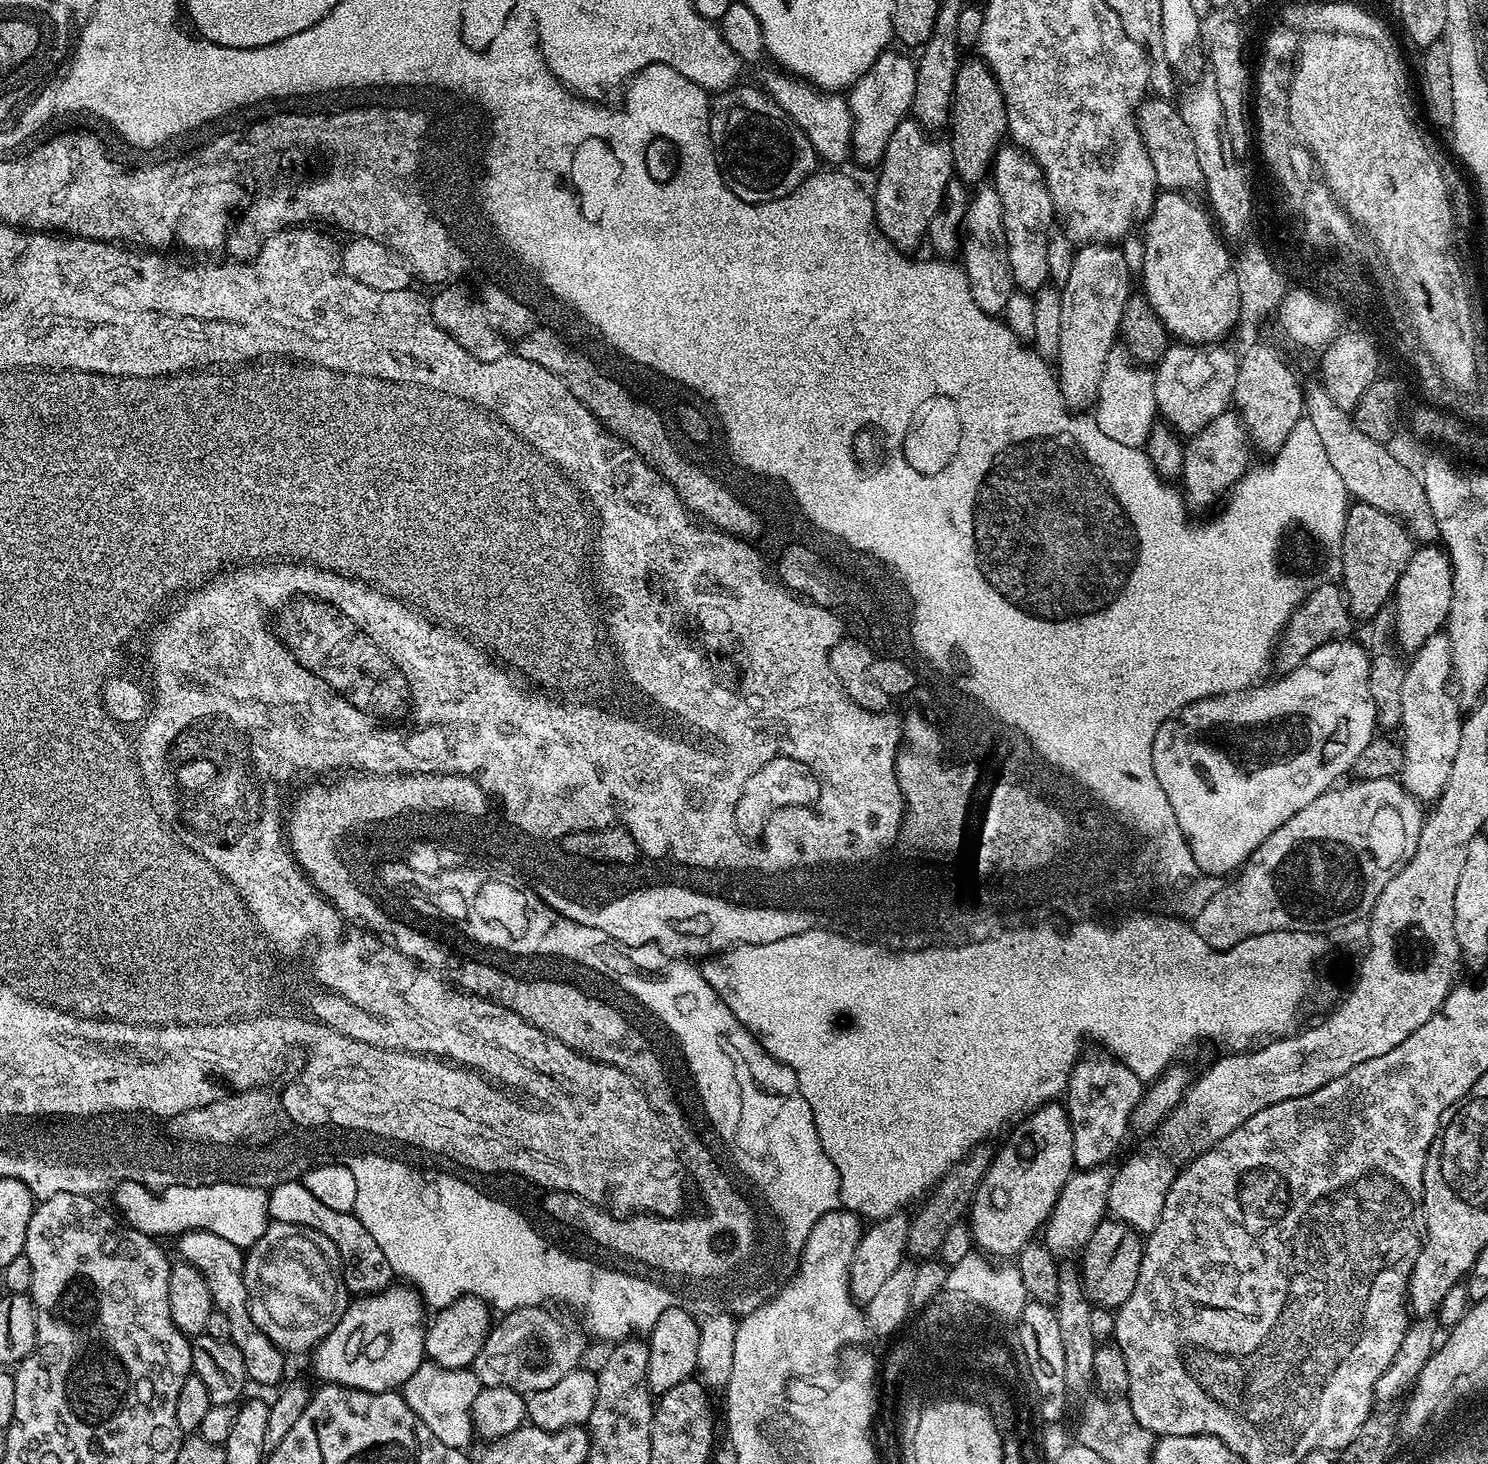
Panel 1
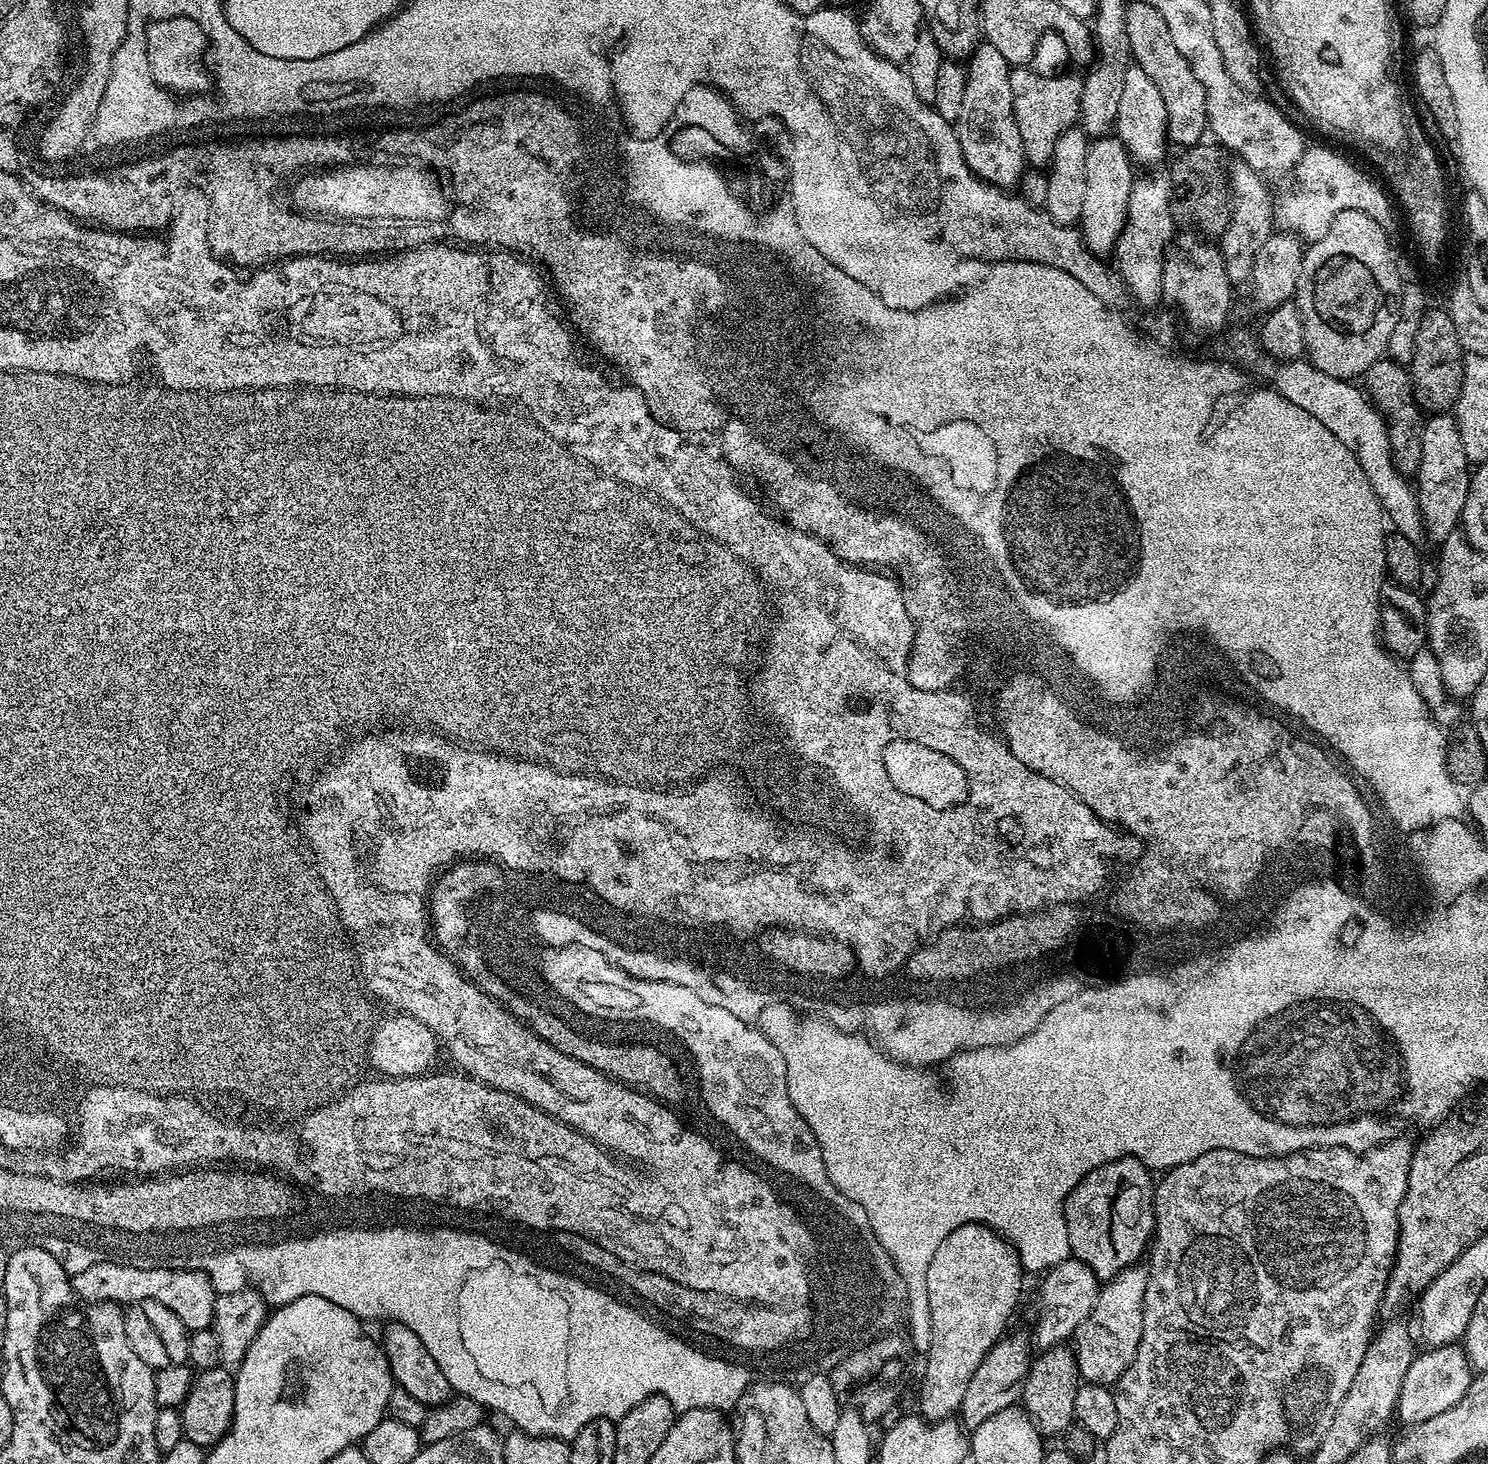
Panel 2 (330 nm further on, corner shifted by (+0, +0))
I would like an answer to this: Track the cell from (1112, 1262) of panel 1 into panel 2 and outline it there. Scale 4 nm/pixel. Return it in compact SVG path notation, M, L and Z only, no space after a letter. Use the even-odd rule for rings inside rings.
M1068 1346L1045 1348L1039 1353L1040 1357L1031 1361L1028 1374L1024 1378L1022 1407L1036 1427L1041 1437L1064 1434L1074 1424L1075 1394L1081 1386L1080 1371L1076 1365L1076 1352Z

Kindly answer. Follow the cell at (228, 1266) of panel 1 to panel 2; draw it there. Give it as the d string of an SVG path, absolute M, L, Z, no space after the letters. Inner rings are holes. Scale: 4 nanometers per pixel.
M95 1263L71 1277L77 1296L88 1303L117 1303L121 1306L138 1301L161 1302L176 1314L188 1331L202 1331L213 1325L218 1294L208 1275L200 1269L142 1268L128 1264Z

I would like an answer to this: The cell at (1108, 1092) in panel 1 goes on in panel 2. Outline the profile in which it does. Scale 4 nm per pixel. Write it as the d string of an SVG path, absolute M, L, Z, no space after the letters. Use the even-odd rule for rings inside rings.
M1132 1156L1126 1158L1118 1158L1114 1162L1106 1162L1102 1166L1098 1166L1094 1170L1087 1172L1078 1182L1078 1186L1072 1188L1072 1192L1064 1200L1064 1229L1068 1235L1068 1251L1075 1259L1083 1262L1090 1271L1096 1276L1097 1281L1107 1282L1113 1280L1122 1270L1133 1267L1137 1263L1136 1260L1140 1255L1145 1255L1146 1249L1149 1247L1150 1241L1154 1235L1156 1226L1156 1213L1154 1211L1154 1176L1145 1164L1140 1160L1135 1160Z

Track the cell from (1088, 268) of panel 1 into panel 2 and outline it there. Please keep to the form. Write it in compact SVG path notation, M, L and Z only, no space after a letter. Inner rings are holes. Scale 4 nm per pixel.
M1105 134L1091 141L1086 154L1086 190L1082 201L1082 214L1078 231L1084 247L1096 256L1111 257L1116 251L1116 240L1122 234L1122 226L1128 217L1130 190L1134 179L1133 161L1128 157L1124 144L1115 134Z

